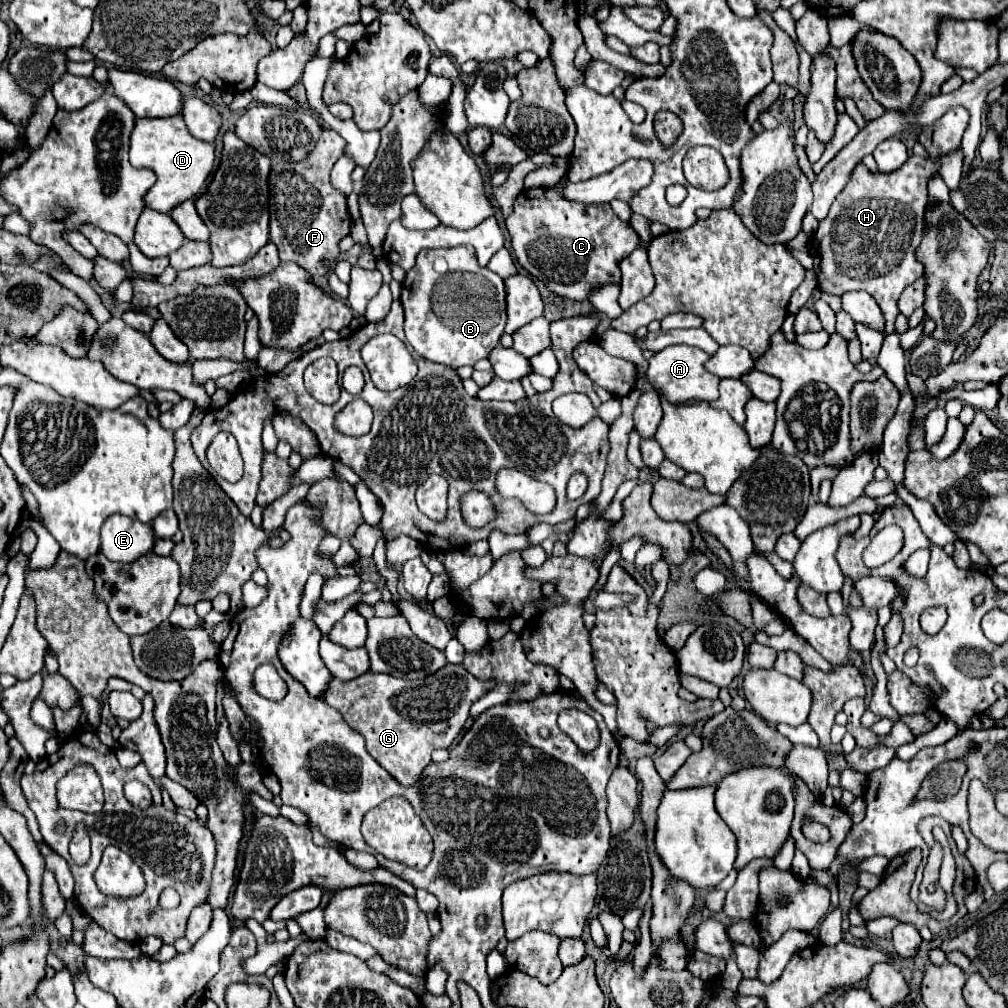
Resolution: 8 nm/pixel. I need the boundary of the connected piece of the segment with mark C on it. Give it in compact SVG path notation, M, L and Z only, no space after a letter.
M551 188L523 190L517 198L515 212L507 218L507 230L511 234L511 244L517 262L533 278L541 280L551 292L571 300L585 300L589 296L589 290L597 284L621 282L619 262L639 246L639 236L635 234L631 224L621 222L609 204L585 206L585 204L569 202L561 196L561 192L553 192Z

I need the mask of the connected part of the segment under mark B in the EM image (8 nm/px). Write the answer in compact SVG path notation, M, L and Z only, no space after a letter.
M473 246L421 250L403 286L401 304L405 308L405 334L419 356L459 368L473 366L499 346L499 336L507 322L505 282L499 274L477 264Z

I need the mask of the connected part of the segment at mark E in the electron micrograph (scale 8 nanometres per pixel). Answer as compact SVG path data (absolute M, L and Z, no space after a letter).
M111 516L101 528L101 552L113 562L131 564L149 554L153 544L153 528L127 516Z

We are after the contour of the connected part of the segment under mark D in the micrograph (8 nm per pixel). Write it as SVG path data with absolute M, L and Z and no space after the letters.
M183 116L171 118L141 118L131 136L131 164L151 168L157 174L157 184L147 192L145 204L157 212L169 214L175 206L205 192L209 174L215 162L215 144L189 136Z

